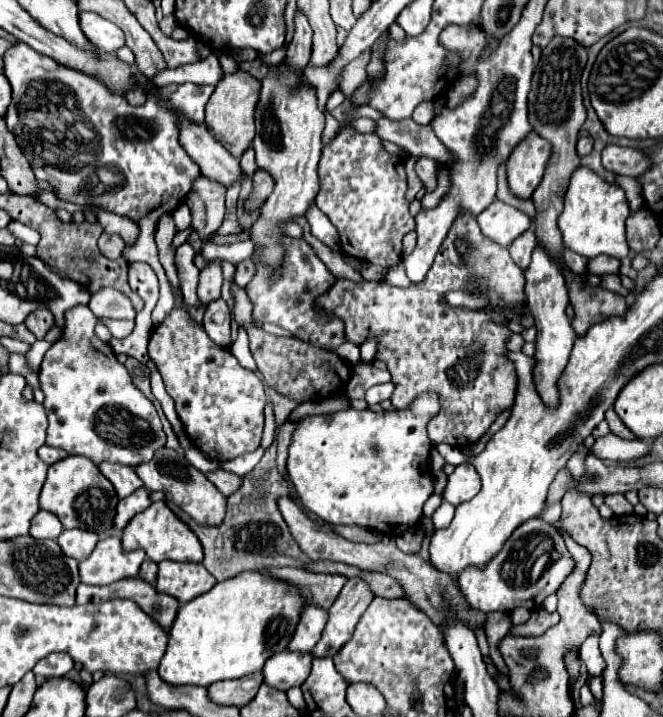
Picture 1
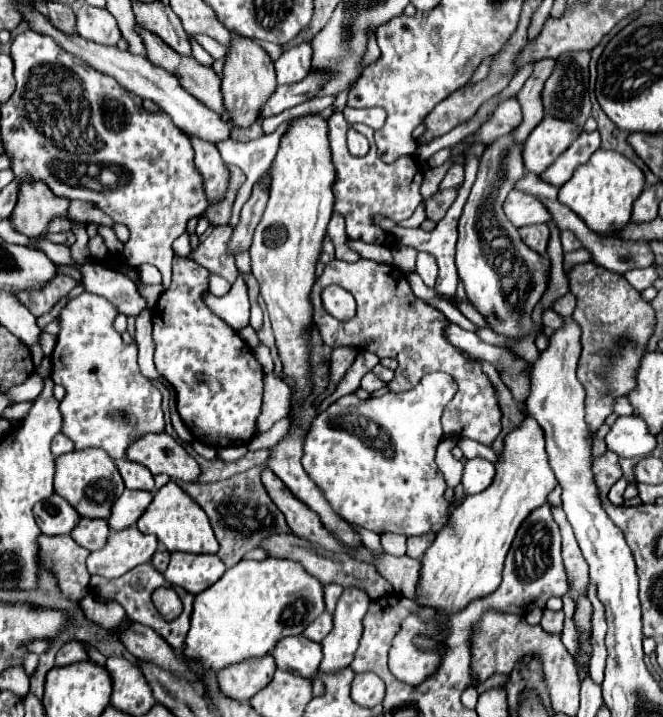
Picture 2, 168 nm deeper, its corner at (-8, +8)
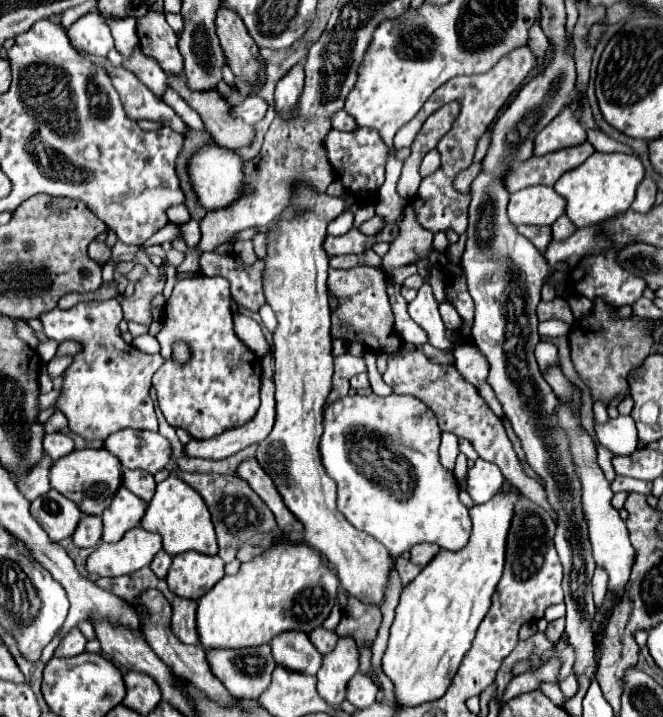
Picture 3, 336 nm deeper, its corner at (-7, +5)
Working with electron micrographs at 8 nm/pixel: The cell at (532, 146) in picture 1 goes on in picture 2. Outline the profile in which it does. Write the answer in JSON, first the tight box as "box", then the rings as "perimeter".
{"box":[523,117,581,175],"perimeter":[[[543,117],[543,121],[525,141],[523,161],[527,171],[535,175],[543,173],[579,135],[581,131],[573,123],[555,117]]]}

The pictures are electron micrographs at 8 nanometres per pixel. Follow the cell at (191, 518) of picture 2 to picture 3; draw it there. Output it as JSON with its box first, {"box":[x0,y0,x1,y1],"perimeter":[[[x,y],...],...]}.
{"box":[142,476,218,556],"perimeter":[[[168,476],[164,482],[156,486],[156,494],[150,500],[148,510],[142,518],[142,528],[148,532],[160,534],[164,540],[164,550],[170,556],[176,556],[188,550],[194,550],[200,554],[218,554],[214,526],[210,522],[210,512],[202,496],[176,476]]]}

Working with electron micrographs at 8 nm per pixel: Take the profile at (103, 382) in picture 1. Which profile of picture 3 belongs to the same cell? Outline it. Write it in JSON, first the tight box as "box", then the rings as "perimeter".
{"box":[40,300,164,442],"perimeter":[[[90,300],[90,302],[78,302],[70,310],[60,310],[54,308],[52,312],[46,312],[46,316],[40,318],[44,324],[44,334],[56,342],[64,340],[74,340],[82,346],[78,354],[72,356],[72,364],[64,370],[62,374],[62,392],[56,402],[56,408],[68,416],[68,428],[82,436],[86,442],[104,442],[110,434],[124,430],[124,428],[134,428],[134,430],[150,430],[158,432],[158,420],[154,412],[154,402],[150,398],[150,380],[154,372],[160,368],[164,362],[160,354],[144,354],[132,344],[126,344],[120,336],[118,322],[122,320],[122,308],[120,304],[112,300]]]}

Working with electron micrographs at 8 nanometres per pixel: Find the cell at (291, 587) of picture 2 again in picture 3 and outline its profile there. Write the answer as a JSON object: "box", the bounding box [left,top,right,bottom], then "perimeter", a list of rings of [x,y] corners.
{"box":[196,542,338,648],"perimeter":[[[280,542],[272,550],[240,566],[238,574],[224,576],[216,588],[198,600],[196,630],[202,648],[250,648],[268,644],[286,630],[310,632],[328,618],[338,598],[338,576],[322,564],[310,546]]]}

